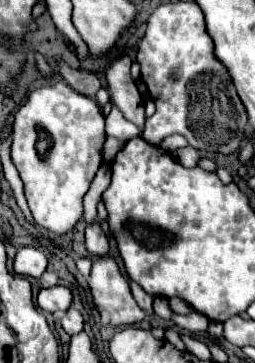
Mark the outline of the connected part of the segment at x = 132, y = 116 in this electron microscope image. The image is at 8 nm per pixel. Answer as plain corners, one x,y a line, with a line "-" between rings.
122,54
116,60
112,60
112,64
106,70
106,80
112,88
112,98
120,108
120,112
124,114
124,118
134,122
142,132
144,120
146,120
144,98
130,76
130,64
132,64
132,58
128,54

